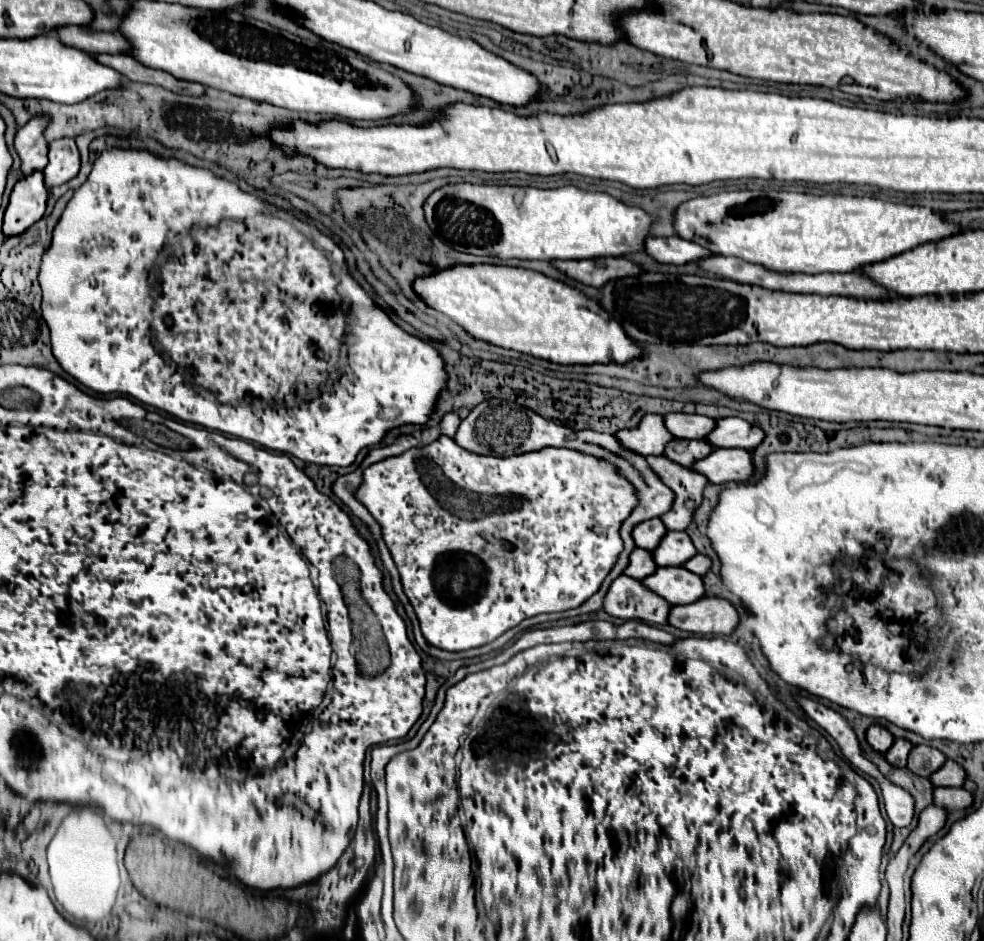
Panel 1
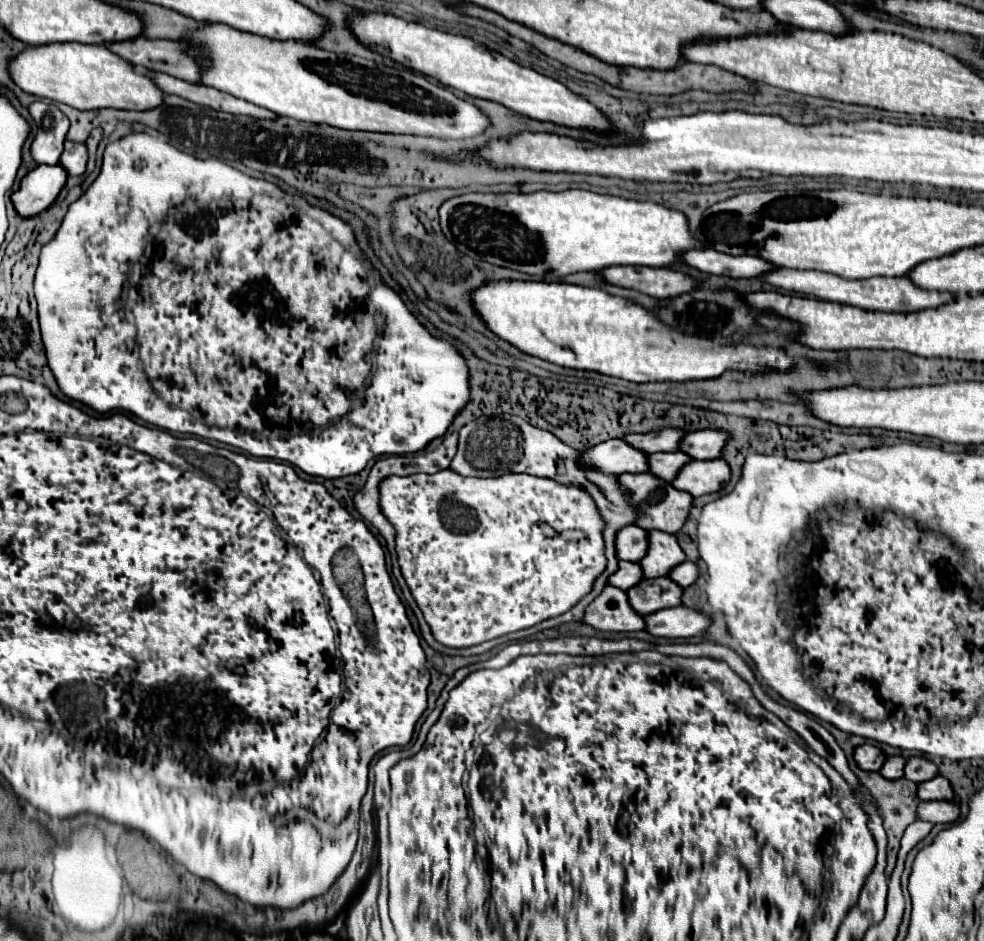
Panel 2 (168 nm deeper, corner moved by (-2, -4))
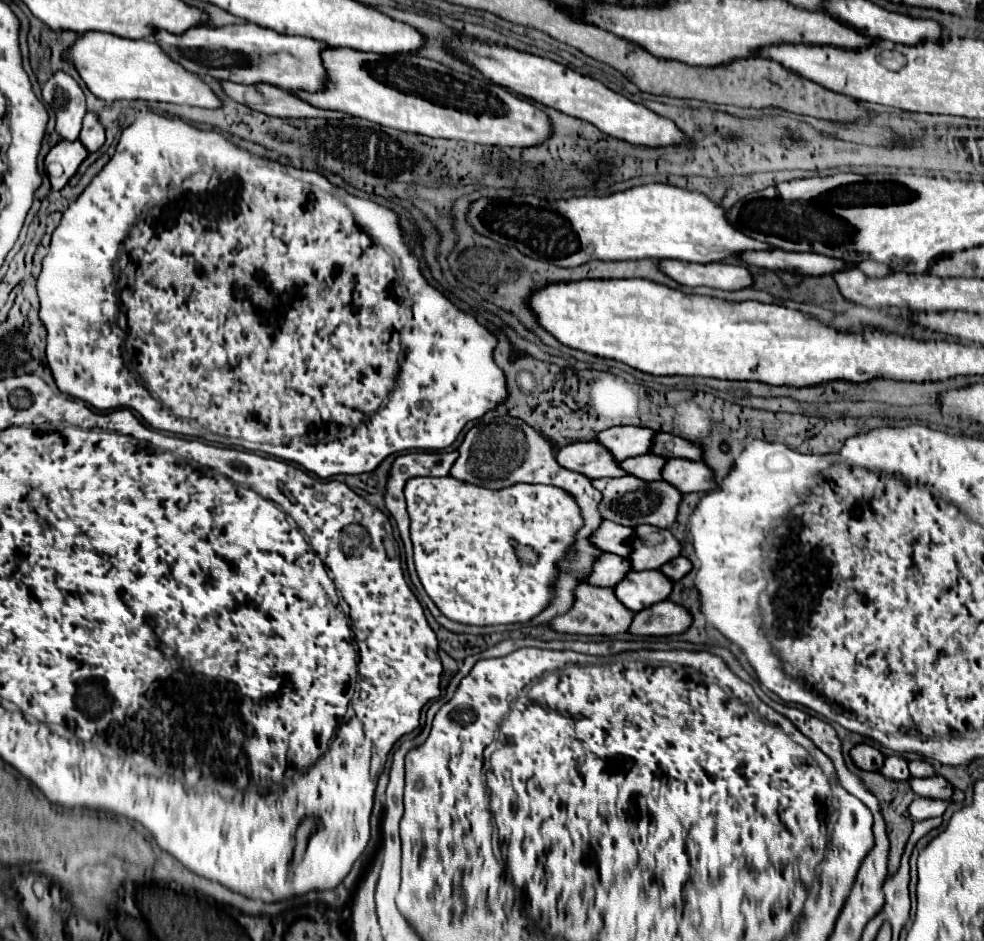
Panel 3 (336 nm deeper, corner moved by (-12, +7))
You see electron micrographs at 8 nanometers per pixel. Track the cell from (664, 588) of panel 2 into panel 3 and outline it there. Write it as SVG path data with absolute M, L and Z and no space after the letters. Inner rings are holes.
M632 571L616 587L616 597L634 613L654 603L666 601L672 593L672 581L660 571Z

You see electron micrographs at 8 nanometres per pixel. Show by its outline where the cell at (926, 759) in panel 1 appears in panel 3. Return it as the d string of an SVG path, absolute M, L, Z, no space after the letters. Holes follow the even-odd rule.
M916 759L916 761L910 761L910 773L912 773L912 777L930 777L936 771L934 771L934 767L928 761Z

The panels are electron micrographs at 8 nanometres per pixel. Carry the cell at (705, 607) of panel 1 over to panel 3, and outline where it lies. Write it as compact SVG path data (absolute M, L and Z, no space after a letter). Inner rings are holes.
M660 601L634 615L630 633L634 635L678 635L692 625L692 613L672 601Z

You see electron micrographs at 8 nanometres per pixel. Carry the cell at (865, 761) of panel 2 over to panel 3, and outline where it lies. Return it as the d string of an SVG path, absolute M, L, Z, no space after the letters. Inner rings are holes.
M866 743L856 745L856 747L850 751L850 757L854 759L854 763L856 763L860 769L866 769L866 771L880 771L882 765L884 765L884 755L882 755L876 747L866 745Z

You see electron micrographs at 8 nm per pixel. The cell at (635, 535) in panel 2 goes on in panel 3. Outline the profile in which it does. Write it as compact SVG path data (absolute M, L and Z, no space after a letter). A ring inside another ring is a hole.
M604 521L600 525L600 531L592 535L592 541L596 547L600 547L606 553L616 553L622 557L628 557L632 553L632 539L636 539L636 533L632 527Z

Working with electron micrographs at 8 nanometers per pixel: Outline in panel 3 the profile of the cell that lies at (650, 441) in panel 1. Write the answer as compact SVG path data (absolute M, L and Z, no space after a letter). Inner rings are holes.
M596 439L588 441L588 443L566 445L558 451L556 459L560 459L560 465L564 465L572 471L580 471L580 473L588 475L590 479L626 475L626 471L620 467L620 463Z

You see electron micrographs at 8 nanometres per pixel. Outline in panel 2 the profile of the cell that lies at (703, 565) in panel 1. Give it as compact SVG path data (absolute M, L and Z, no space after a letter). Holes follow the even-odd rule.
M686 560L686 562L678 564L674 570L670 570L668 578L674 580L678 586L686 588L686 586L690 586L698 578L698 568L696 568L696 564L692 564L692 562Z

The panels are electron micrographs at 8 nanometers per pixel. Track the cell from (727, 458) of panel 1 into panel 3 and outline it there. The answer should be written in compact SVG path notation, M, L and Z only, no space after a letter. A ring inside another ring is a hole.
M670 459L662 471L662 477L682 493L712 491L718 487L714 471L704 461Z

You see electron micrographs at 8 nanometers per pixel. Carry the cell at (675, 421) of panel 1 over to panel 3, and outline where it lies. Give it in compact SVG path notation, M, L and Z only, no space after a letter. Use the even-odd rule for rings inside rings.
M618 425L598 433L598 441L604 443L604 447L614 455L616 461L648 453L652 447L652 439L656 439L654 429L634 425Z

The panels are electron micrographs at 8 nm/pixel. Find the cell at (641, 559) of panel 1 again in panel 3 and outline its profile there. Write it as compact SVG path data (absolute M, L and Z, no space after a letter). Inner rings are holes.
M604 553L596 561L592 575L586 581L592 585L600 585L600 587L616 587L616 583L620 583L630 571L632 571L632 565L626 557Z

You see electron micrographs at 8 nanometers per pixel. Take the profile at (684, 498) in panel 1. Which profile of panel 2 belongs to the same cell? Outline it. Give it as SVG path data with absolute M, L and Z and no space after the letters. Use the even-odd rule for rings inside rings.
M650 472L644 474L622 474L618 478L618 484L624 492L630 492L630 502L634 502L634 506L638 506L638 510L642 510L642 518L638 518L638 522L634 522L636 526L644 528L644 530L662 530L668 534L676 534L682 524L686 522L686 516L690 512L692 506L692 496L688 492L680 492L676 488L672 488L668 482L654 478Z

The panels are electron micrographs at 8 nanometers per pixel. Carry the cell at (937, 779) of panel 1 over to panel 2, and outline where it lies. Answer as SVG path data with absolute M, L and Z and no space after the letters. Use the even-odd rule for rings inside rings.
M936 776L928 782L918 784L918 798L920 800L952 800L954 792L950 788L950 782L942 776Z

